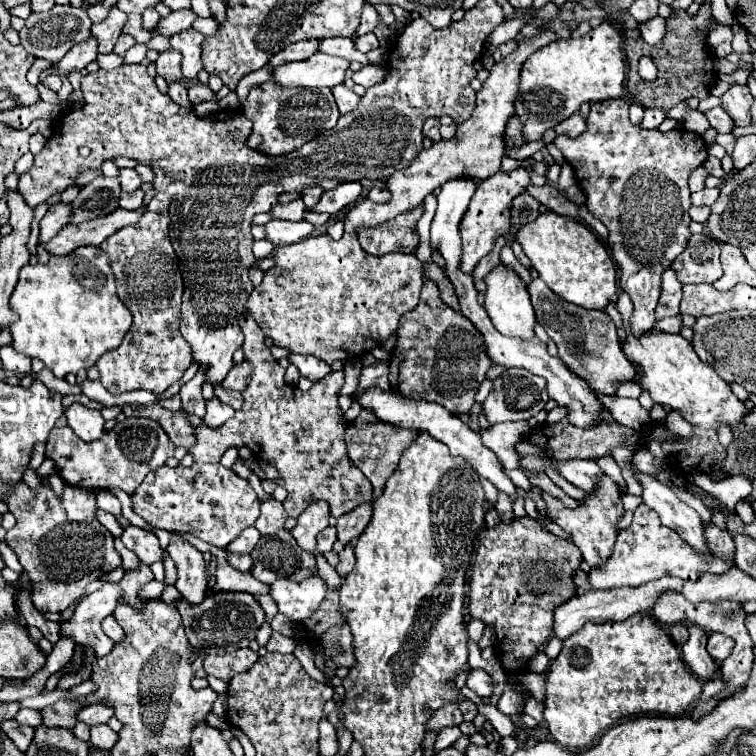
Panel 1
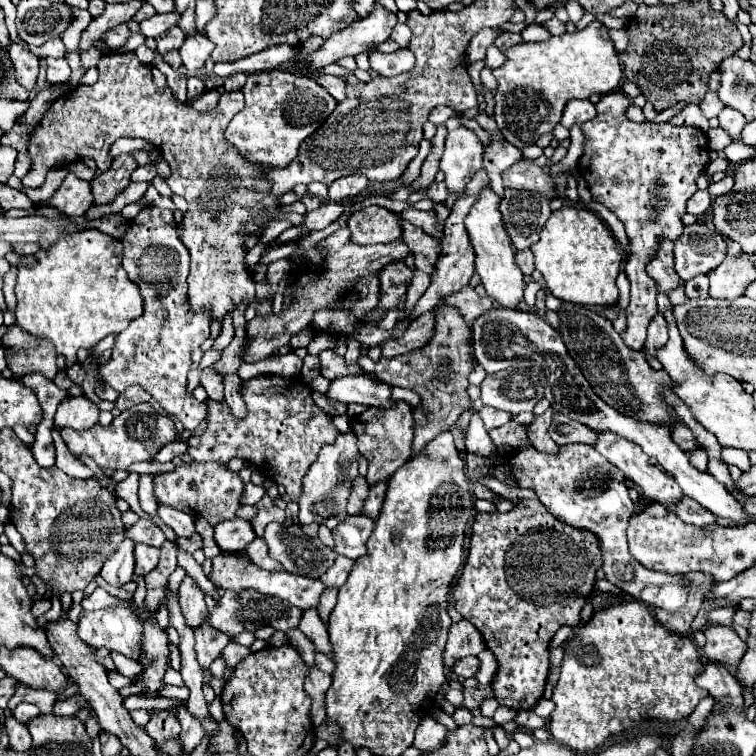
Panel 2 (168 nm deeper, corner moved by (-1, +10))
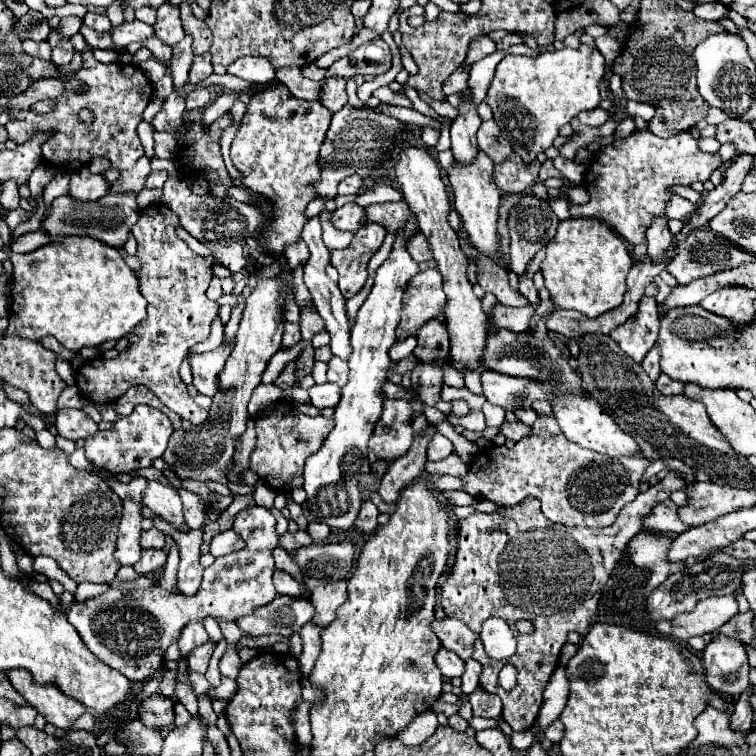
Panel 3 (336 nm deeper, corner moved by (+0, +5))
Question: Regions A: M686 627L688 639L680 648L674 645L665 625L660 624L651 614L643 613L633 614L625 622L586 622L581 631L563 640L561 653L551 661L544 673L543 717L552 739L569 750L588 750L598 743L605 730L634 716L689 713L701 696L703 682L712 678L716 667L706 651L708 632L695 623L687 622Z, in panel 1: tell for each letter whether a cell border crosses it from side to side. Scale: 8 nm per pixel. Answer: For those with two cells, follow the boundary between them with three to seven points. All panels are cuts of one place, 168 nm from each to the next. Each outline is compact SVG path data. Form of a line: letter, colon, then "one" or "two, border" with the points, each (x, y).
A: two, border (680, 648), (679, 651), (684, 663), (703, 681)

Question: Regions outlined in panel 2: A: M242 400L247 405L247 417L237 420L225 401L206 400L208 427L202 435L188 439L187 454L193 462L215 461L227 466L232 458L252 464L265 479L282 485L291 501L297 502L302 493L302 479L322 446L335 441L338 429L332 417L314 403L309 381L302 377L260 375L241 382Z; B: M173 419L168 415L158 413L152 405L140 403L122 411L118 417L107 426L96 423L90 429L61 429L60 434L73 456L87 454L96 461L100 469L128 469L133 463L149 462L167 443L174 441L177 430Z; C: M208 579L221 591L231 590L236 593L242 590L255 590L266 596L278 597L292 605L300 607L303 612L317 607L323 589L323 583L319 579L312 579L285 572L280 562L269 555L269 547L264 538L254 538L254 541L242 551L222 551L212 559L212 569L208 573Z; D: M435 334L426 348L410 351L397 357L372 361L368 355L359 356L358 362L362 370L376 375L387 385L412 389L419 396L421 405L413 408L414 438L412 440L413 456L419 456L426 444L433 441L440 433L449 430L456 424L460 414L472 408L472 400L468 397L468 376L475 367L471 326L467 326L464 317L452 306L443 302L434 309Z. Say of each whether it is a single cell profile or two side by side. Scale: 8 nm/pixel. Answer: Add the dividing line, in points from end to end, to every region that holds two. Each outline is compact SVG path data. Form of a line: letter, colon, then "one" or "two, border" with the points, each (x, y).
A: one
B: one
C: two, border (245, 550), (247, 556), (262, 568), (270, 571), (284, 572)
D: one

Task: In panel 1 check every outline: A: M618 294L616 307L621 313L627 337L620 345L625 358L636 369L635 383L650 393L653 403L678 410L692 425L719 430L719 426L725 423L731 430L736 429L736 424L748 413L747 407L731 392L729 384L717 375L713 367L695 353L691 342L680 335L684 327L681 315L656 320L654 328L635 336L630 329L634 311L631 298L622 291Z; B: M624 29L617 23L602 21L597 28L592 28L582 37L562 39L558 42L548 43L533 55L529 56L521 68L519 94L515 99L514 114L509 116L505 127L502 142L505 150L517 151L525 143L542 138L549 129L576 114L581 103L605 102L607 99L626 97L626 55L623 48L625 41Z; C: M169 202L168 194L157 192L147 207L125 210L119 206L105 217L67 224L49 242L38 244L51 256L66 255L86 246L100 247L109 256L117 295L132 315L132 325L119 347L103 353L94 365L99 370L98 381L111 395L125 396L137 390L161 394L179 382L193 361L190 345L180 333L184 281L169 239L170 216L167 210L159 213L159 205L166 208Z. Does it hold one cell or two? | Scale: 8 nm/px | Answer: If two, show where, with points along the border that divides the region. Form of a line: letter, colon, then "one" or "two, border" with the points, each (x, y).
A: two, border (653, 328), (666, 332), (679, 334)
B: two, border (514, 114), (518, 116), (522, 123), (523, 136), (528, 141)
C: two, border (147, 207), (145, 213), (134, 224), (122, 226), (113, 232), (100, 246)

